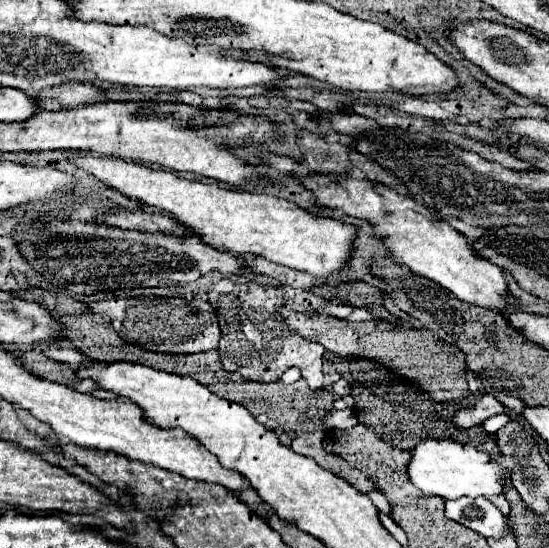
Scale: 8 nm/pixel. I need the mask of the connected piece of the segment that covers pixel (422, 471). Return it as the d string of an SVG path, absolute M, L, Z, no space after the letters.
M422 439L412 449L412 459L406 467L408 479L416 485L424 495L438 495L444 499L466 497L490 497L502 493L502 479L510 475L510 469L516 467L512 457L500 455L498 459L490 459L486 453L476 451L470 445L462 445L458 441L444 439Z

